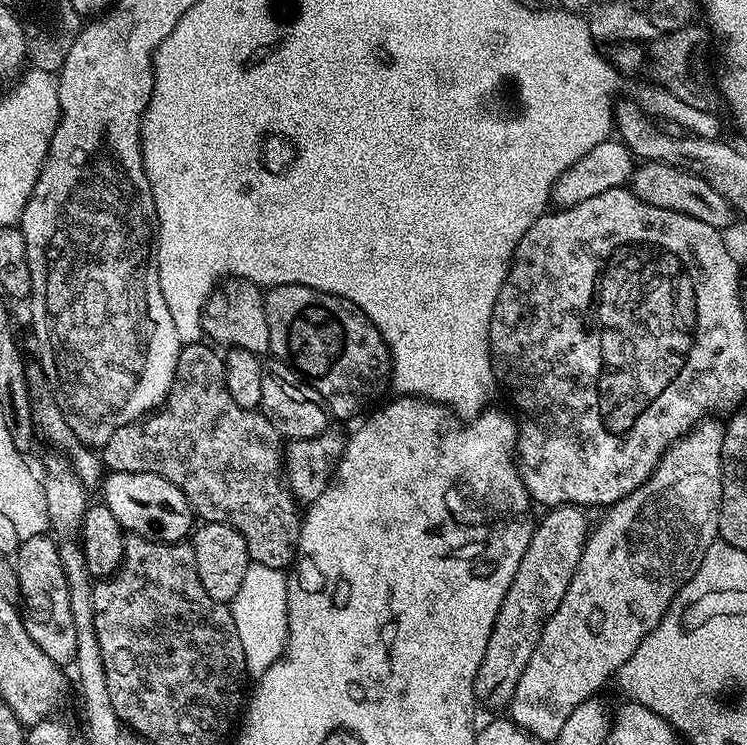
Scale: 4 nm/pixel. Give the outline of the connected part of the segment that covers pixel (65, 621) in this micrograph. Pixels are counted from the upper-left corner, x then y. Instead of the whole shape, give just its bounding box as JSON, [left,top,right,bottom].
[14,534,78,665]

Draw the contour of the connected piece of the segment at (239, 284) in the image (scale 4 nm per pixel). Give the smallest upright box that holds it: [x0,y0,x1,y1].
[200,276,270,354]

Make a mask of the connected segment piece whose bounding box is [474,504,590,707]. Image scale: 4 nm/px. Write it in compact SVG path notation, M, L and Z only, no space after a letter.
M560 504L544 515L535 525L530 544L519 562L510 589L504 595L482 664L475 675L477 699L482 702L487 700L492 706L505 707L511 703L518 679L537 649L544 624L565 597L590 534L587 513L579 505Z

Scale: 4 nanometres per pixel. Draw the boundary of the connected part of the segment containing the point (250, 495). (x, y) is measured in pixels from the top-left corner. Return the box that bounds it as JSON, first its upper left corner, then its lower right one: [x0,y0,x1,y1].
[102,342,302,570]

